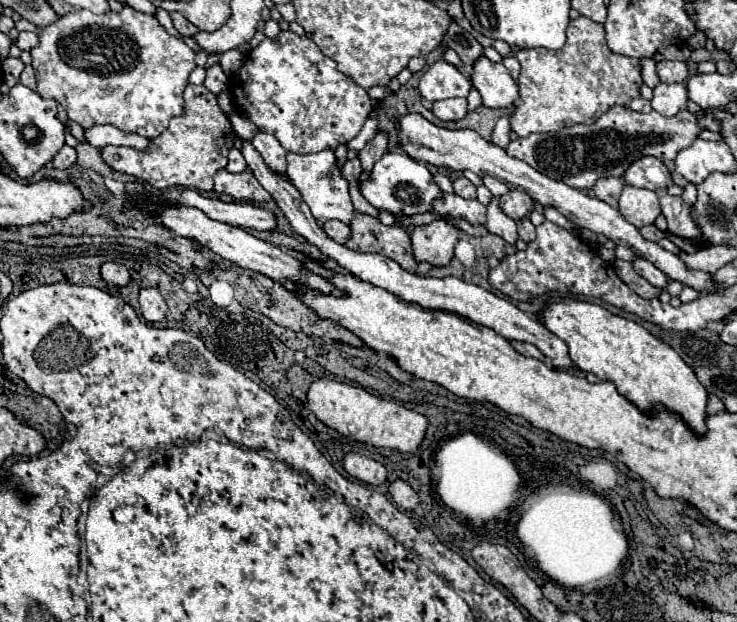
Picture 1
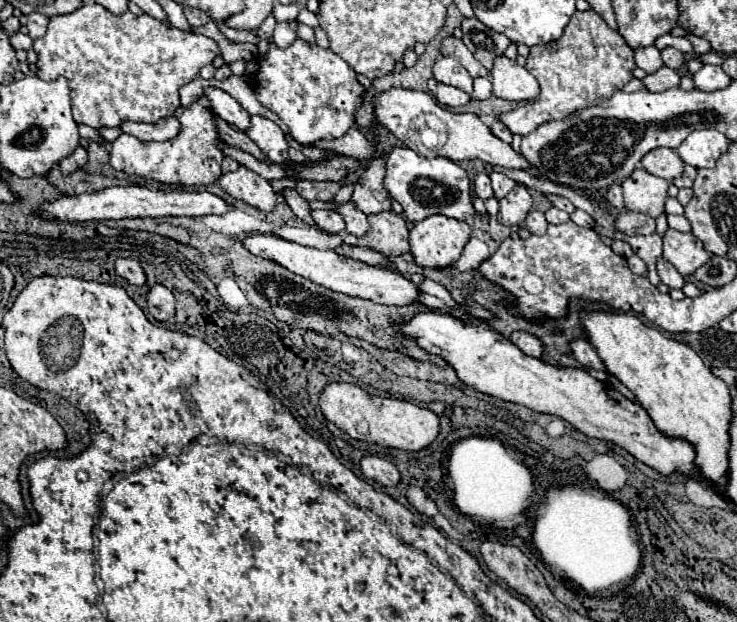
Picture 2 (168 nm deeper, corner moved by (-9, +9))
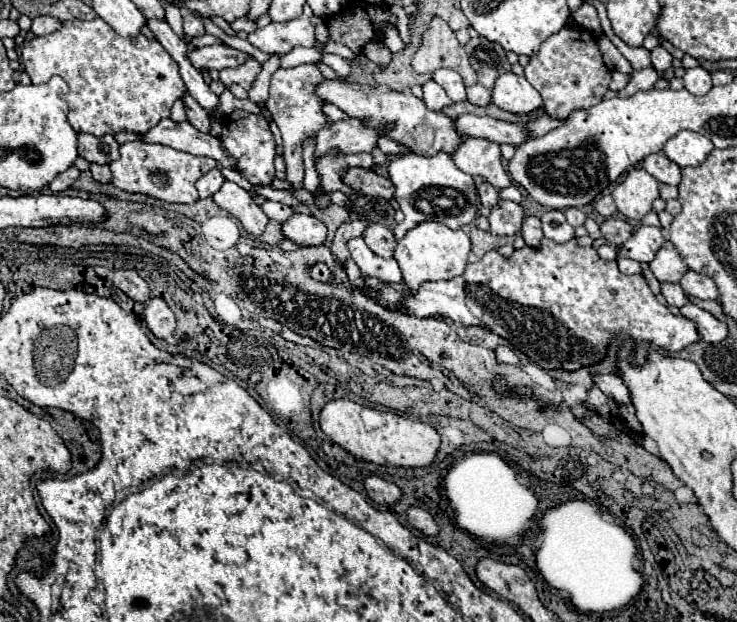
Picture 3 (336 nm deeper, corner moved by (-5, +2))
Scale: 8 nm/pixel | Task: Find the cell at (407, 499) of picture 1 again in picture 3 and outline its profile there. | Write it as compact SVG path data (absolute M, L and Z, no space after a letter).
M409 507L407 519L421 533L425 533L425 535L437 535L437 523L433 521L433 517L425 509L421 509L421 507Z

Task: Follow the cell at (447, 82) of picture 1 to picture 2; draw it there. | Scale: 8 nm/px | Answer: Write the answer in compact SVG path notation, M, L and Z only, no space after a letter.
M439 58L433 66L433 78L441 84L461 88L463 92L473 92L473 78L455 58Z

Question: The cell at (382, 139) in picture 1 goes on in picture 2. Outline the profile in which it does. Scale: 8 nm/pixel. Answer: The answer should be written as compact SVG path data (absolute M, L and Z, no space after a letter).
M373 158L371 166L361 174L359 182L355 184L351 200L355 208L361 210L365 216L391 210L393 198L389 196L389 192L385 192L383 178L385 178L385 162L383 158Z

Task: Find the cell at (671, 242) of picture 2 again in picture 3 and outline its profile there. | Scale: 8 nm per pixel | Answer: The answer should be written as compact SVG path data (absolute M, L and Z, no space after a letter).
M665 241L663 247L657 251L655 259L649 263L653 275L663 283L663 281L671 281L671 283L679 283L681 277L689 271L689 267L683 263L679 251L675 249L675 245L671 241Z

